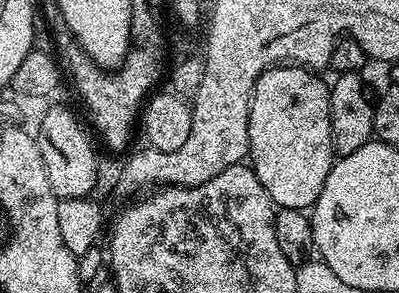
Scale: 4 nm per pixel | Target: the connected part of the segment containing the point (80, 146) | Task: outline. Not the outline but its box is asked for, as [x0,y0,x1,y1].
[35,105,96,199]

